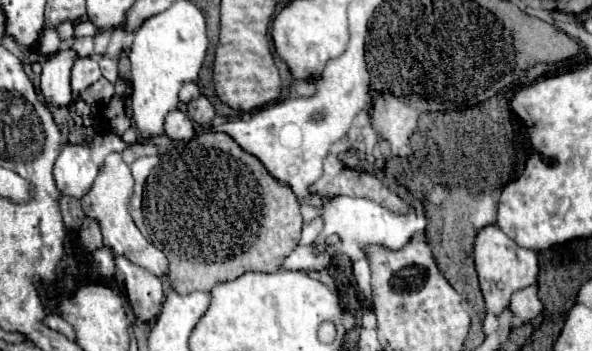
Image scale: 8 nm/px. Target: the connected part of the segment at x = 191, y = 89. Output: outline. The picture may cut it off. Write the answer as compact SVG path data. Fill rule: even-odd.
M190 82L190 84L184 84L182 86L182 92L178 94L178 98L182 100L182 102L190 102L190 100L194 100L194 98L198 98L200 96L200 90L198 90L198 86L196 86L196 82Z

